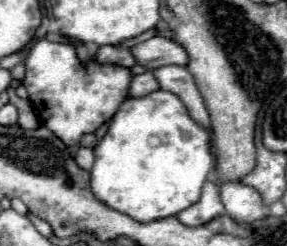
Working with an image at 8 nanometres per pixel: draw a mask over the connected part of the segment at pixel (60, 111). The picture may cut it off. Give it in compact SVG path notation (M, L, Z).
M41 38L25 58L23 86L41 122L63 140L63 144L79 146L83 134L95 132L103 122L113 118L119 104L127 98L131 78L131 72L121 66L99 66L91 62L83 68L71 44L57 44Z

